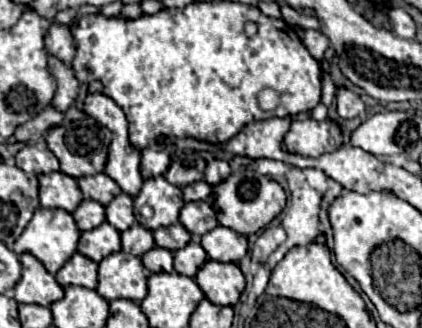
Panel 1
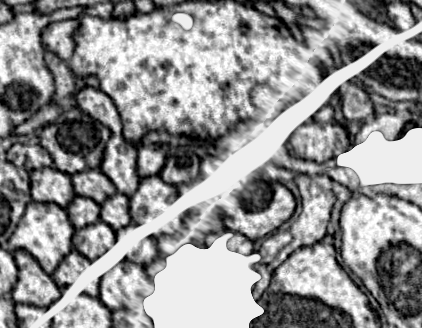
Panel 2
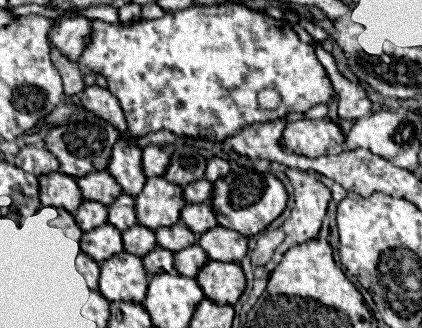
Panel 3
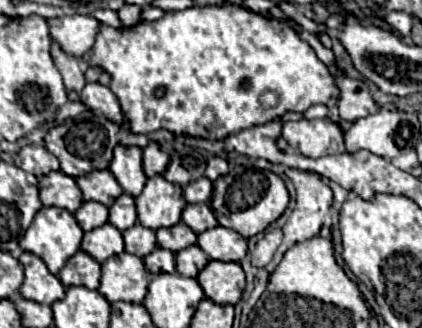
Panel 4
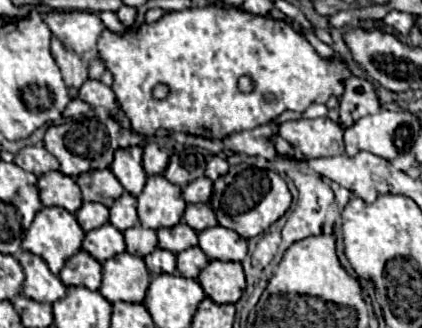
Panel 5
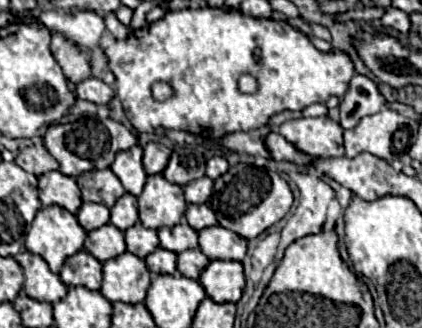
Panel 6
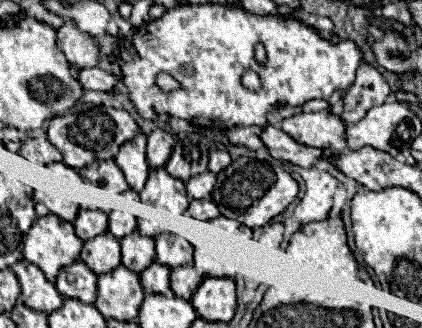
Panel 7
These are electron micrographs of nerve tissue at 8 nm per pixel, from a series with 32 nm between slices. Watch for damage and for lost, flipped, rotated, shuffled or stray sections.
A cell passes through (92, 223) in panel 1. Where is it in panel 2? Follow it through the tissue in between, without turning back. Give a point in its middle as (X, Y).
(83, 212)

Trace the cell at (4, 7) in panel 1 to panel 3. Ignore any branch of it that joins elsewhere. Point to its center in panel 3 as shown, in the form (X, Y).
(1, 19)

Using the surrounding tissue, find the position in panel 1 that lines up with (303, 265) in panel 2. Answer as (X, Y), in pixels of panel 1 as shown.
(299, 266)

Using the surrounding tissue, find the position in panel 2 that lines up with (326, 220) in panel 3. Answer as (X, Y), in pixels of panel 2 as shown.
(333, 223)

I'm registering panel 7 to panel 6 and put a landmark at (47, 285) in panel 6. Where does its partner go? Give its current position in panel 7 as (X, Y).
(43, 295)

